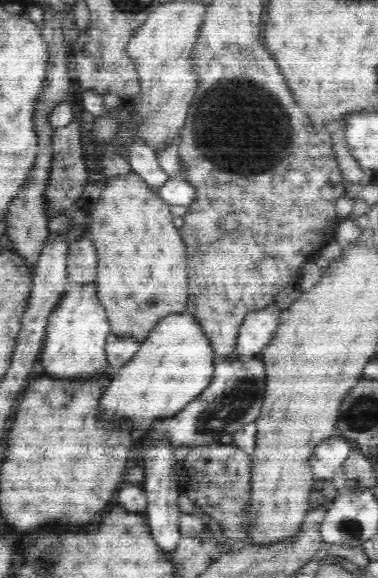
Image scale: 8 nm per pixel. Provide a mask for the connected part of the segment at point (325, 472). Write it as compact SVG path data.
M336 434L321 441L311 461L317 480L331 480L351 453L353 443Z

